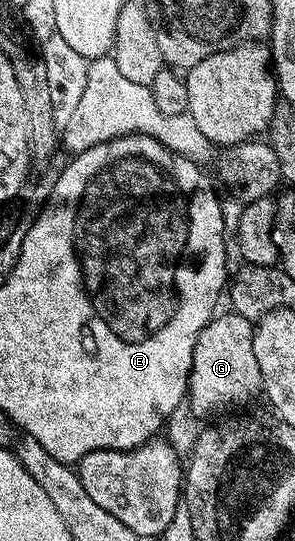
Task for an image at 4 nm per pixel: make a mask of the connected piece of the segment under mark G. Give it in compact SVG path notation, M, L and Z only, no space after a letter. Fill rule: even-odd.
M232 311L218 312L207 327L203 327L191 359L187 394L187 404L198 419L216 418L226 411L236 410L233 409L236 405L249 405L262 396L259 362L255 360L253 346L254 328L254 322Z

